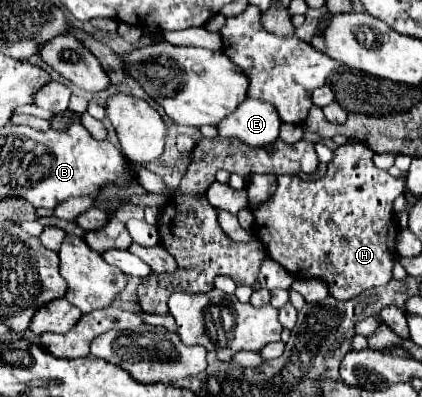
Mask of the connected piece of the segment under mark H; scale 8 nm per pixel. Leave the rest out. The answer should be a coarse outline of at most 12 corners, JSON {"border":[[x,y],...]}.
{"border":[[363,143],[253,207],[265,253],[349,301],[387,285],[405,181]]}

